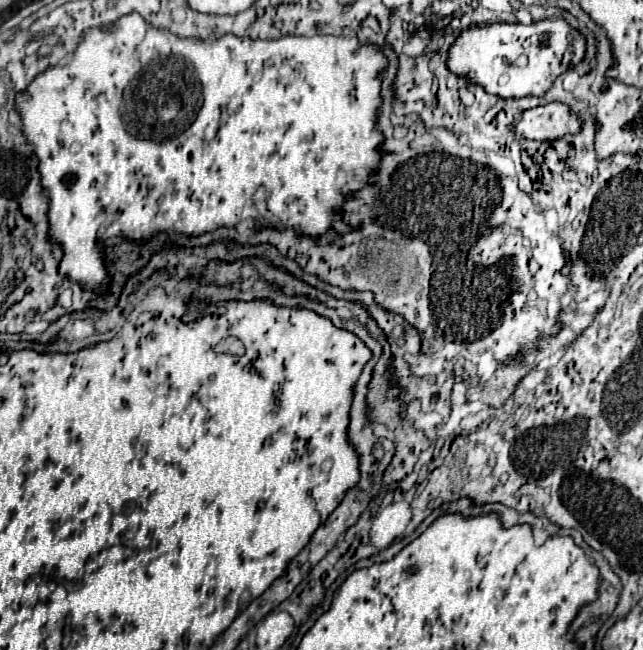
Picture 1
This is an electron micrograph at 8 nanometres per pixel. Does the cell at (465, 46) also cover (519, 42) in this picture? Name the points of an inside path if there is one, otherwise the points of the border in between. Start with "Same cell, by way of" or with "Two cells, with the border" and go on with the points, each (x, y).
Same cell, by way of (511, 49)

